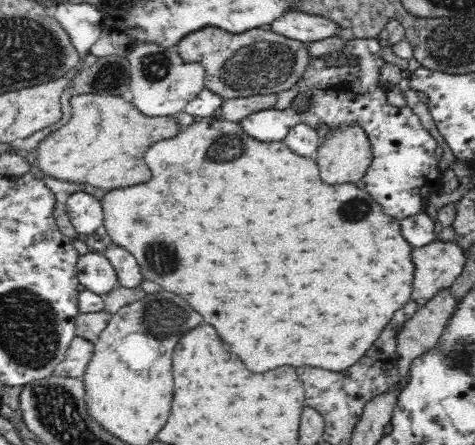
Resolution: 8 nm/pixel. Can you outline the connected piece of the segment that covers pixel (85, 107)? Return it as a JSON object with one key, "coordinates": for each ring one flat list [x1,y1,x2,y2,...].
{"coordinates":[[76,91,69,101,72,118,36,147,38,168,58,180,88,182,104,190,142,184,150,180,150,168,144,162,146,150,158,140,174,138,181,131,174,117,142,116,142,112,117,91,96,94]]}

